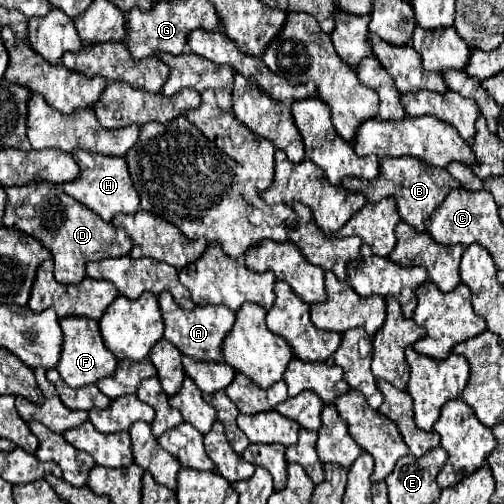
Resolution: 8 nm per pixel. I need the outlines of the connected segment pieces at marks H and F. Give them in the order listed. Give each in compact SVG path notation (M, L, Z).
M74 150L74 158L80 166L80 178L74 182L64 184L64 192L84 206L88 206L92 212L96 212L104 222L112 222L116 214L134 214L140 210L140 196L136 194L136 188L132 186L128 166L124 158L116 156L100 156L90 154L88 150Z
M62 318L60 326L62 326L62 332L64 332L64 344L62 344L62 356L60 356L60 362L58 362L58 372L68 386L82 388L86 384L96 384L98 380L116 372L118 358L104 346L104 340L102 340L100 328L98 328L98 320L92 320L92 318Z

